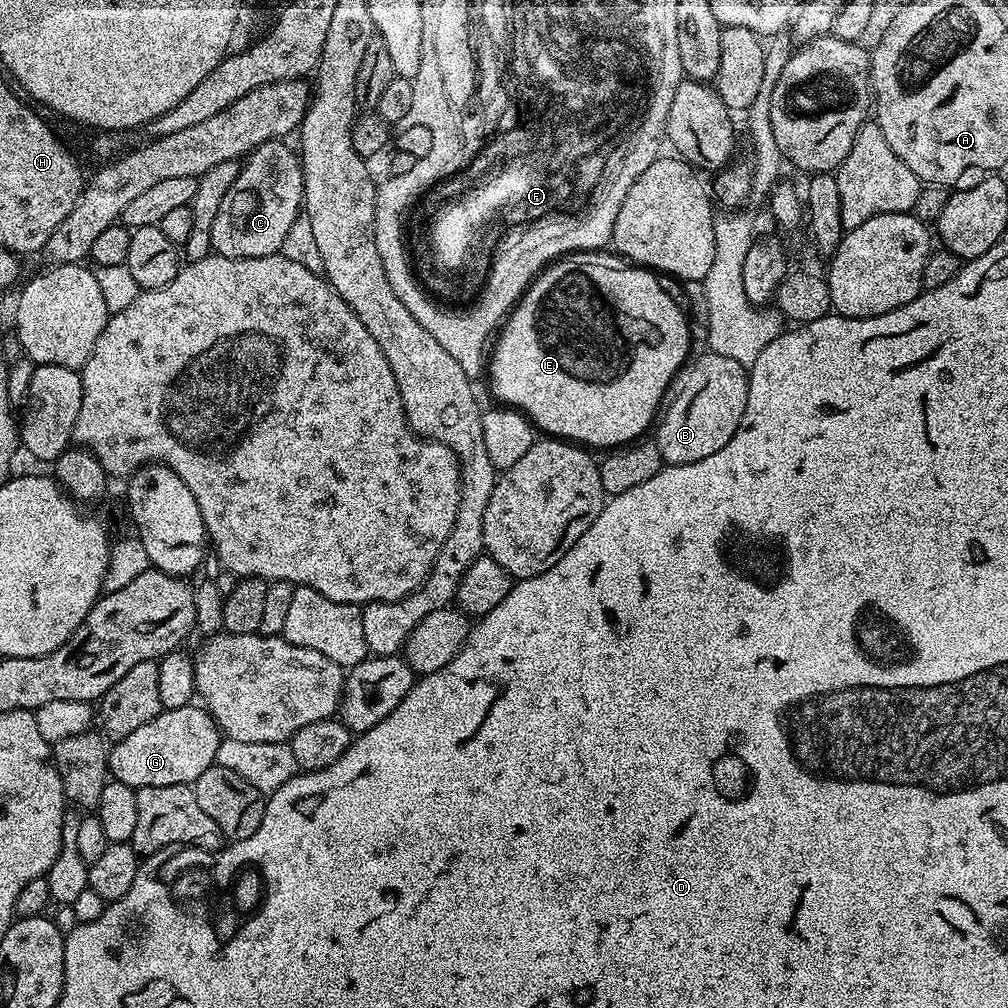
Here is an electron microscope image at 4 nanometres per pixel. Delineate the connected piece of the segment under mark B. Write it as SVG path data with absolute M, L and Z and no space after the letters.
M705 351L703 355L704 356L698 357L696 361L693 359L691 363L689 363L687 367L685 367L683 371L679 373L678 387L675 389L675 392L677 391L676 397L674 397L672 401L670 401L671 399L667 401L666 407L663 409L662 415L659 417L658 423L654 428L654 433L656 432L656 436L654 436L654 443L656 443L658 450L660 451L661 461L668 466L674 464L700 464L702 462L702 458L716 456L718 454L718 450L722 450L726 446L726 442L730 442L734 438L734 434L739 432L740 423L742 422L742 414L748 409L749 373L746 371L745 365L734 362L734 358L722 358L722 354L718 354L717 352Z

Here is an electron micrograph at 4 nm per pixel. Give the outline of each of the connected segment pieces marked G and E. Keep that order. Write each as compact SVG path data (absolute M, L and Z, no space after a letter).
M199 703L178 706L178 710L165 708L153 720L138 726L134 734L126 734L126 738L111 749L108 757L111 779L135 789L195 785L199 776L216 763L221 739L215 718Z
M604 250L570 252L567 256L552 261L532 281L532 285L524 291L524 295L521 296L516 307L508 313L495 337L494 347L490 352L490 363L486 368L487 375L492 375L492 392L500 399L497 401L501 405L511 406L525 413L537 429L545 428L548 431L545 433L551 434L553 437L563 438L568 442L579 442L584 446L597 444L598 447L604 448L603 450L611 449L613 446L631 445L637 438L643 437L640 435L648 427L648 431L653 427L654 421L661 411L662 401L665 399L664 391L668 387L670 387L669 389L673 387L678 373L685 367L686 361L689 359L688 326L690 327L690 320L685 309L683 307L680 309L676 305L675 298L660 285L661 277L655 271L637 266L619 255L607 256L608 254Z

